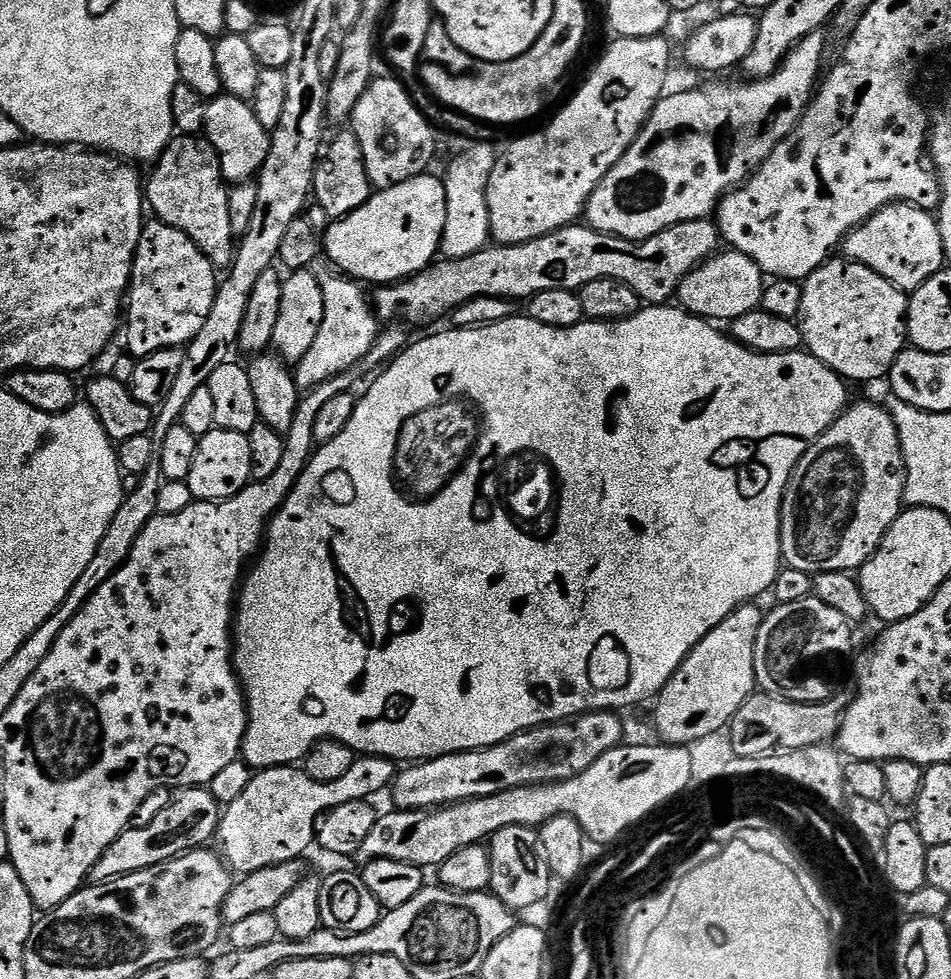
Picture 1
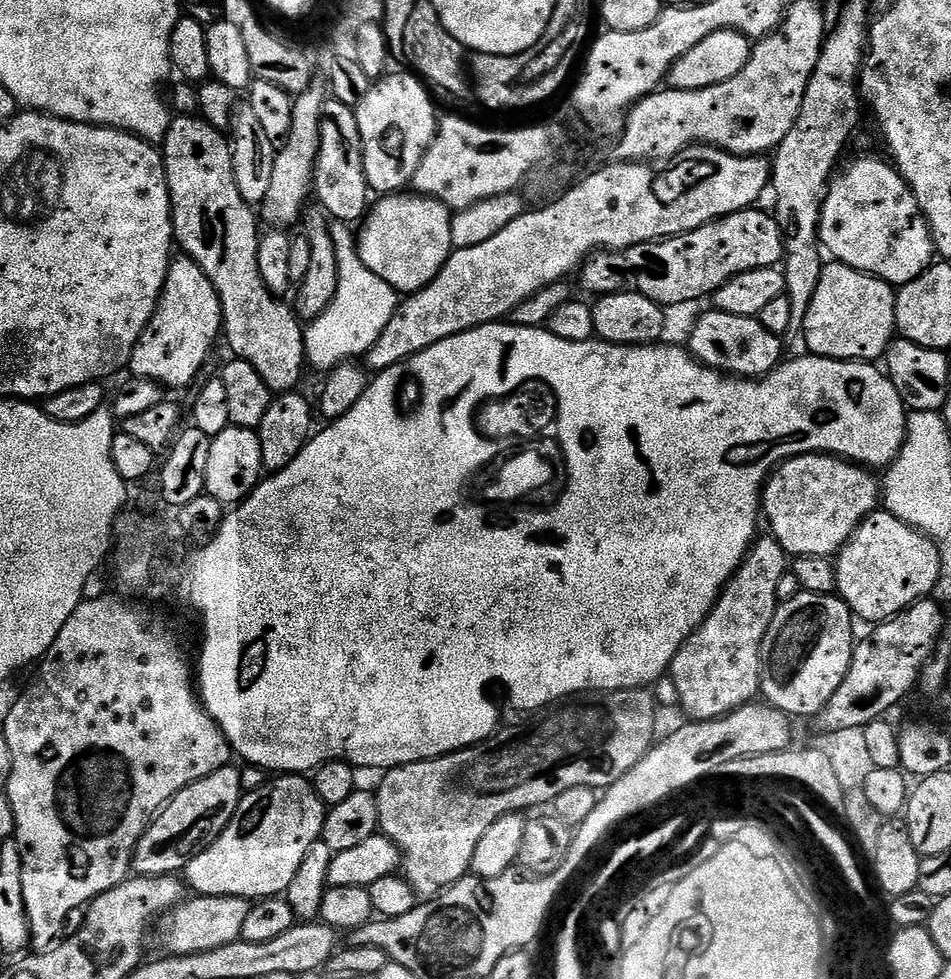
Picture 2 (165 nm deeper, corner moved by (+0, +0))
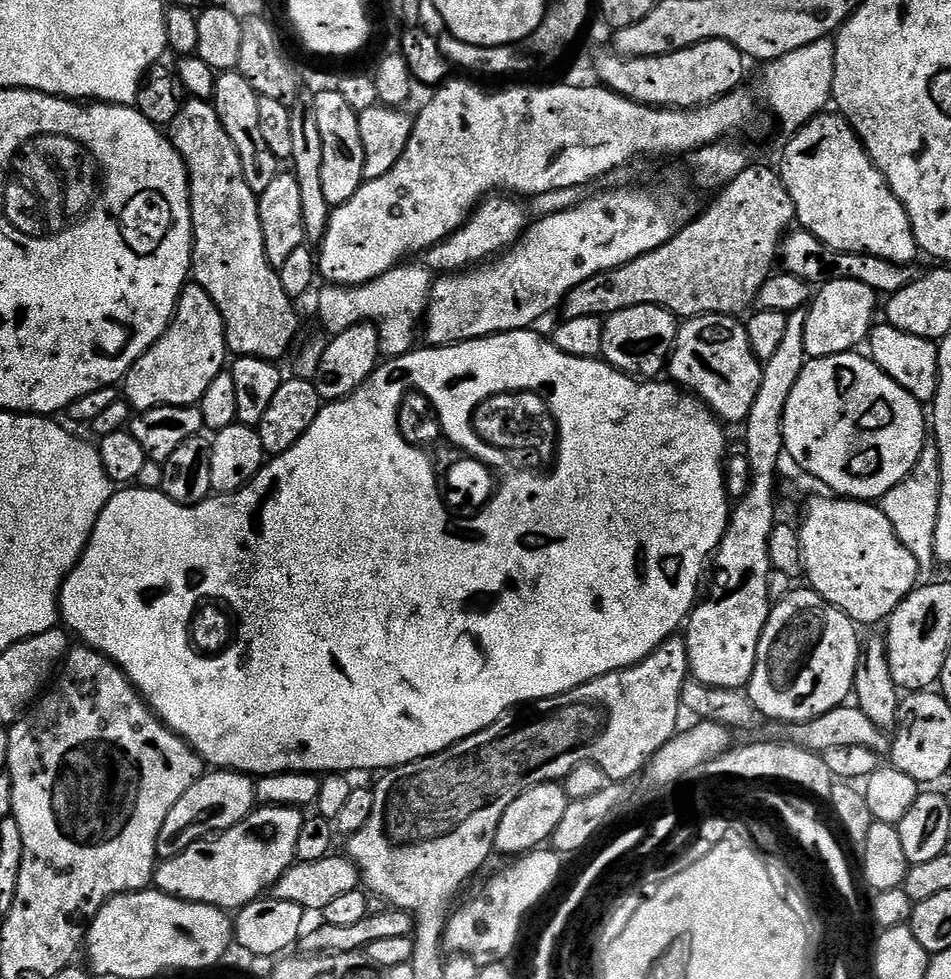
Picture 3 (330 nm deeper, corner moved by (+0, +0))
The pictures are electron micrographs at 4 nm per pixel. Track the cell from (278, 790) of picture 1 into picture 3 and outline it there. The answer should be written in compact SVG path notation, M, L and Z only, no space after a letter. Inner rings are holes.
M257 807L241 824L235 824L230 830L211 838L199 840L182 854L163 861L156 870L155 887L168 896L177 896L179 900L188 900L191 904L209 904L225 910L245 908L250 901L261 899L278 882L278 878L282 878L286 869L297 863L298 833L305 819L305 813L298 808Z

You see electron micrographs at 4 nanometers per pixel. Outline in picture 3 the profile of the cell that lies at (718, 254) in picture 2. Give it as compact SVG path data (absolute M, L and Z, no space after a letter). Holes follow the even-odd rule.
M803 230L789 231L782 245L782 264L791 276L802 278L809 286L819 286L830 282L862 282L870 286L881 297L887 298L902 290L910 281L915 280L918 272L915 267L895 264L886 258L857 252L839 252L814 234Z

